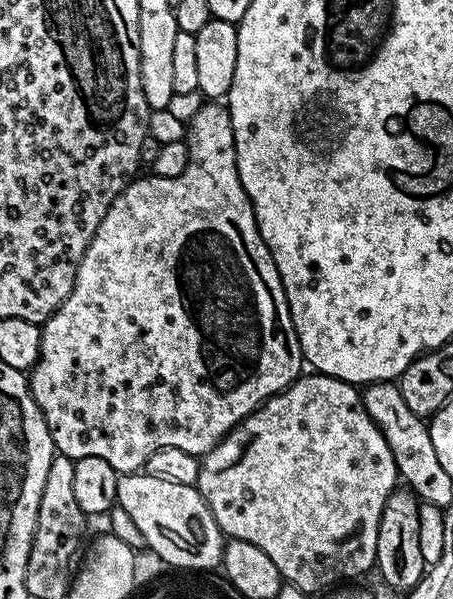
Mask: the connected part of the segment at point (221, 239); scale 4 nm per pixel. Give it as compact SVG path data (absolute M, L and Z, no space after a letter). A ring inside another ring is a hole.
M215 102L204 103L189 121L187 145L189 166L185 168L185 174L172 180L154 174L148 174L147 177L144 175L132 180L127 189L115 199L81 258L69 298L65 298L63 305L42 324L39 354L29 369L31 397L49 426L56 453L74 461L81 458L105 458L105 462L113 466L116 474L140 471L144 467L142 464L162 448L188 452L194 458L206 456L207 451L239 425L250 412L257 411L269 397L284 392L299 379L305 368L301 342L297 342L297 334L293 330L293 318L289 314L279 271L273 262L273 254L269 254L269 246L265 246L261 238L251 199L245 194L245 186L241 186L241 178L237 174L233 126L226 107Z

